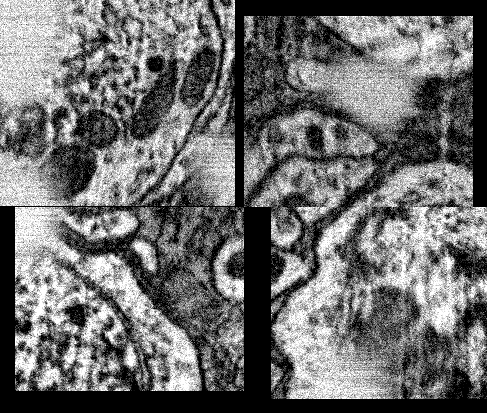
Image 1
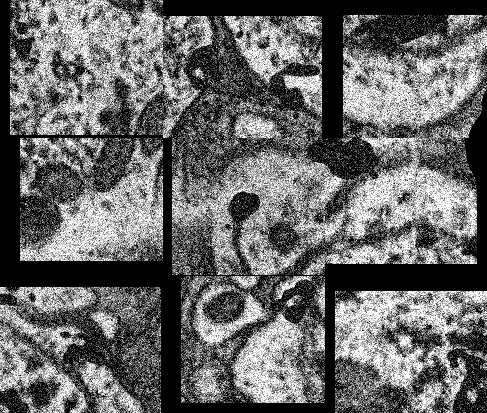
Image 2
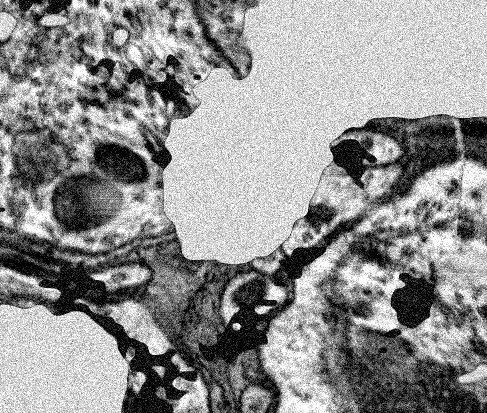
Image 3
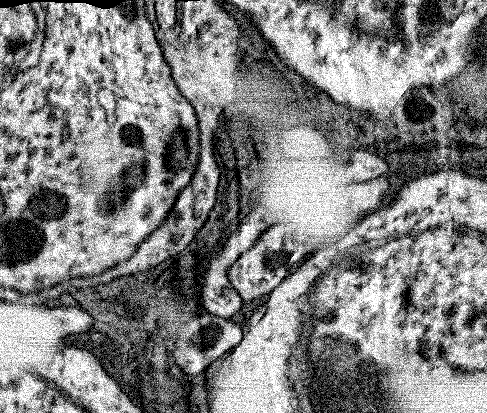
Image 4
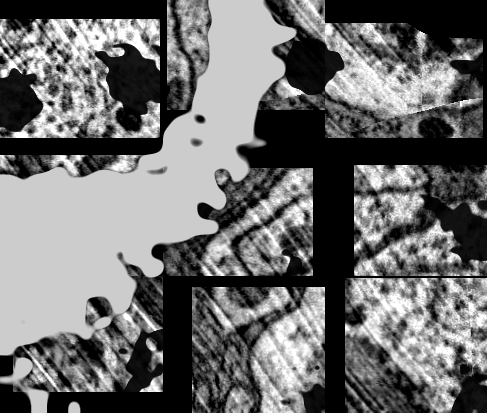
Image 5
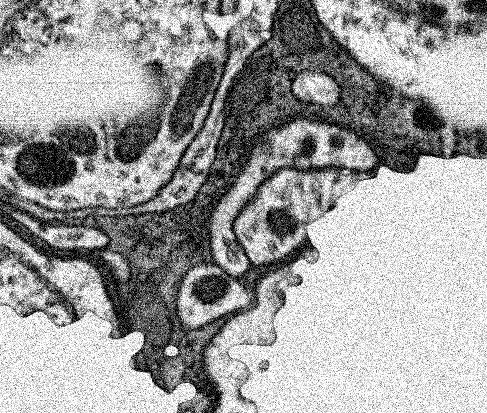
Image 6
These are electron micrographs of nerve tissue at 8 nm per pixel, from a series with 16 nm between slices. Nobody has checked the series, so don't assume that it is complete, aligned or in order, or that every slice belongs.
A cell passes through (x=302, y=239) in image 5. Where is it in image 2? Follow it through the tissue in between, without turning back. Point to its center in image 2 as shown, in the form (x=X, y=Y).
(x=287, y=227)

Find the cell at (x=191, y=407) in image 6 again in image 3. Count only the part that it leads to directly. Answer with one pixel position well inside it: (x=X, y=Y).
(x=256, y=400)

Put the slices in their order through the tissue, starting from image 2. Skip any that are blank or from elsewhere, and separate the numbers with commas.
2, 1, 6, 3, 4, 5

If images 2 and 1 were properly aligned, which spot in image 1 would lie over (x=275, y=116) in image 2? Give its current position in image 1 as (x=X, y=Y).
(x=327, y=60)

